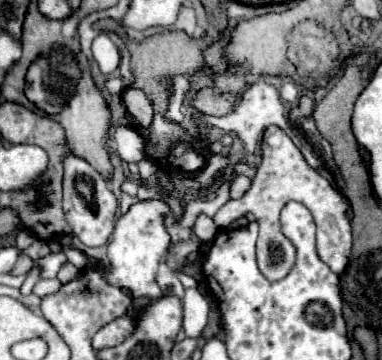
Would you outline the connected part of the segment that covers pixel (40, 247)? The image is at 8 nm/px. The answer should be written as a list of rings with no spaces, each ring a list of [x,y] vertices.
[[[34,240],[34,244],[26,250],[28,252],[28,256],[32,258],[32,260],[38,260],[38,258],[44,258],[50,250],[48,250],[48,244],[46,242],[40,242],[40,240]]]

